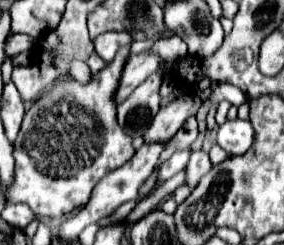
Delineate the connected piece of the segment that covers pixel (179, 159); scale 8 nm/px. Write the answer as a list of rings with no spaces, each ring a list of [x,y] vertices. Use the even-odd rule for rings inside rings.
[[[180,150],[180,152],[174,152],[164,164],[158,166],[158,180],[164,182],[168,178],[172,178],[174,174],[182,172],[188,164],[188,158],[190,158],[190,150]]]

